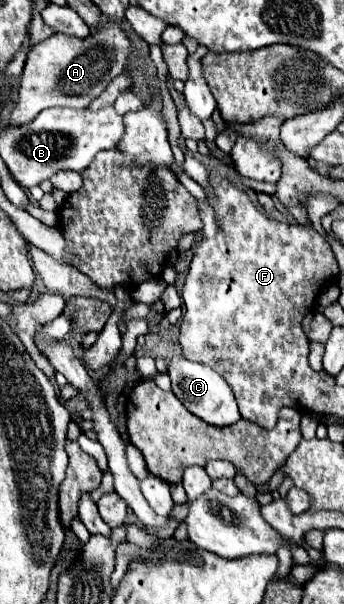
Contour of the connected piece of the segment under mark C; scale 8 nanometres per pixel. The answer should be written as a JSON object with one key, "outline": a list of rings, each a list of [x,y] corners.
{"outline":[[[171,359],[169,361],[169,377],[171,377],[175,397],[199,419],[203,419],[211,425],[217,425],[217,427],[225,427],[225,425],[231,425],[233,421],[241,419],[233,391],[229,389],[225,379],[213,367],[193,363],[187,359],[185,361],[183,359]]]}

